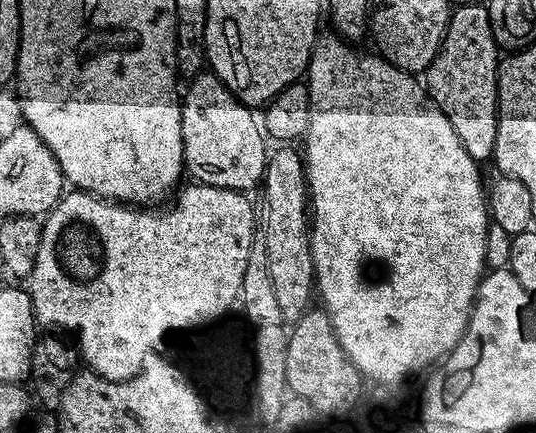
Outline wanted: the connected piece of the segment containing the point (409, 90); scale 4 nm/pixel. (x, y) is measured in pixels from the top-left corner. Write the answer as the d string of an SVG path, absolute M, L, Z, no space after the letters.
M321 35L321 36L318 36L318 39L317 39L317 43L316 43L316 45L314 45L314 46L313 46L313 53L312 53L312 55L310 55L310 56L309 56L309 68L308 68L308 70L307 70L307 84L308 84L308 87L309 87L309 98L310 98L310 99L311 99L311 111L312 111L312 112L313 112L313 114L312 114L312 115L311 115L311 123L310 123L310 124L309 124L309 130L308 130L308 131L306 131L306 133L305 133L305 136L304 136L304 138L303 138L303 146L304 146L304 145L305 145L305 149L304 149L304 148L303 148L303 160L304 160L304 162L305 162L305 179L306 179L306 182L307 182L307 197L308 197L308 200L309 200L309 201L310 201L310 202L311 202L311 209L312 209L312 205L313 205L313 241L312 241L312 240L311 240L311 248L312 248L312 251L313 251L313 276L314 276L314 278L315 278L315 289L316 289L316 292L317 292L317 293L318 293L318 294L319 294L319 301L320 301L320 297L321 297L321 301L322 301L322 302L321 302L321 301L320 301L320 304L321 304L321 305L322 305L322 306L323 306L323 308L324 308L324 310L325 310L325 312L326 312L326 313L328 313L328 314L329 314L329 322L331 322L331 324L332 324L332 325L333 325L333 330L334 330L334 331L335 331L335 335L336 335L336 336L337 336L337 338L338 338L338 339L339 339L339 343L340 343L340 344L341 344L341 346L342 346L342 347L343 347L343 351L344 351L344 352L345 352L345 354L346 354L346 355L348 355L348 357L349 357L349 358L350 358L350 359L351 359L351 363L355 363L355 367L356 367L356 368L357 368L357 369L358 369L358 371L359 371L359 372L361 372L361 373L362 373L362 375L364 375L364 376L365 376L365 377L366 377L366 378L368 378L368 380L369 380L369 381L370 381L370 382L372 382L372 381L371 381L371 380L373 380L373 381L405 381L405 380L407 380L407 379L408 379L408 377L413 377L413 376L415 376L415 375L416 375L416 373L421 373L421 372L423 372L423 371L424 371L424 369L429 369L429 368L430 368L430 369L429 369L429 370L432 370L432 369L433 369L433 368L434 368L434 366L436 366L436 365L437 365L437 364L438 364L438 363L441 363L441 362L444 362L444 360L445 360L445 358L446 358L446 357L448 357L448 356L449 356L449 354L450 354L450 353L452 353L452 351L453 351L453 349L454 349L454 348L455 348L455 347L456 347L456 345L457 345L457 344L458 344L458 343L459 343L459 339L460 339L460 338L461 338L461 336L463 336L463 335L464 335L464 333L465 333L465 328L467 328L467 327L468 327L468 325L469 325L469 313L470 313L470 312L471 312L471 310L473 310L473 303L474 303L474 301L476 301L476 300L477 300L477 288L479 288L479 286L481 286L481 279L482 279L482 276L483 276L483 274L484 274L484 273L485 273L485 272L486 272L486 269L487 269L487 266L486 266L486 263L485 263L485 239L486 239L486 237L487 237L487 231L488 231L488 230L489 230L489 227L490 227L490 224L491 224L491 218L490 218L490 216L489 216L489 211L488 211L488 208L487 208L487 193L486 193L486 190L485 190L485 189L484 189L484 188L483 188L483 185L482 185L482 189L481 189L481 173L480 173L480 171L479 171L479 170L477 170L477 169L480 169L480 168L479 168L479 165L478 165L478 162L475 162L475 161L473 161L473 160L472 160L472 159L471 159L471 155L467 155L467 147L463 147L463 143L459 143L459 135L455 135L455 127L451 127L451 123L450 123L450 122L449 122L449 120L448 120L448 119L447 119L447 115L443 115L443 111L442 111L442 110L441 110L441 109L440 109L440 108L439 108L439 107L438 107L438 105L436 105L436 104L435 104L435 102L433 102L433 101L432 101L432 99L431 99L431 98L429 98L429 94L428 94L428 92L427 92L427 90L426 90L426 88L425 88L425 86L424 86L424 84L422 84L422 82L421 82L421 81L420 81L420 80L418 80L418 78L417 78L417 77L416 77L416 76L414 76L414 74L412 74L412 73L406 73L406 72L405 72L405 70L404 70L404 69L400 69L400 68L399 68L399 67L395 67L395 66L394 66L394 65L393 65L393 64L391 64L391 63L390 63L390 61L387 61L387 60L385 60L385 58L384 58L384 57L382 57L382 56L380 56L380 55L374 55L374 54L373 54L373 53L372 53L372 52L370 52L370 53L371 53L371 54L369 54L369 53L360 53L360 51L359 51L359 50L357 50L357 49L352 49L352 47L351 47L351 46L349 46L349 45L352 45L352 44L350 44L350 42L349 42L349 41L348 41L348 40L345 40L345 39L342 39L342 38L341 38L341 37L340 37L340 36L337 36L337 35L332 35L332 36L333 36L333 37L325 37L325 35Z

